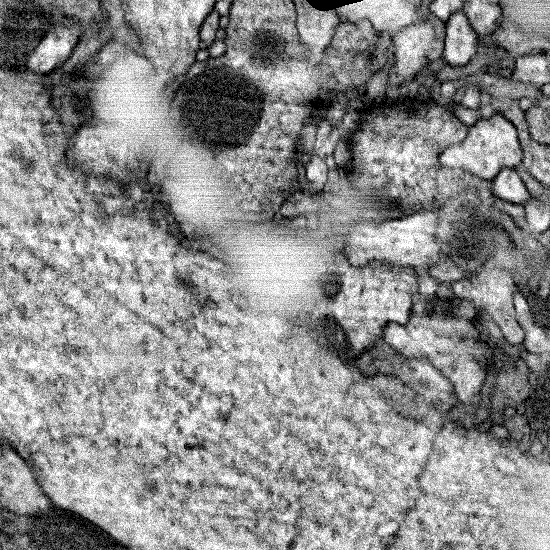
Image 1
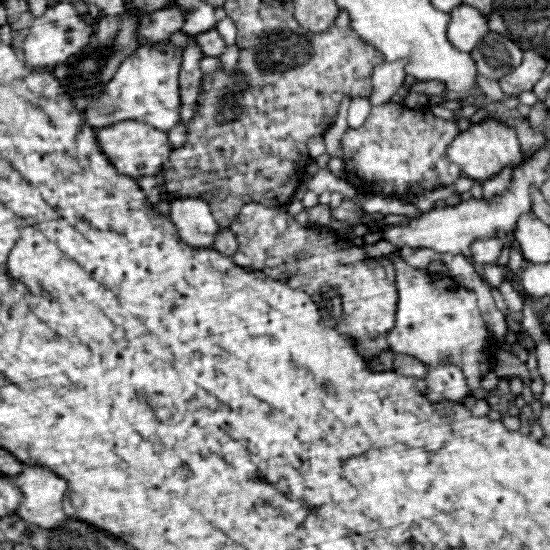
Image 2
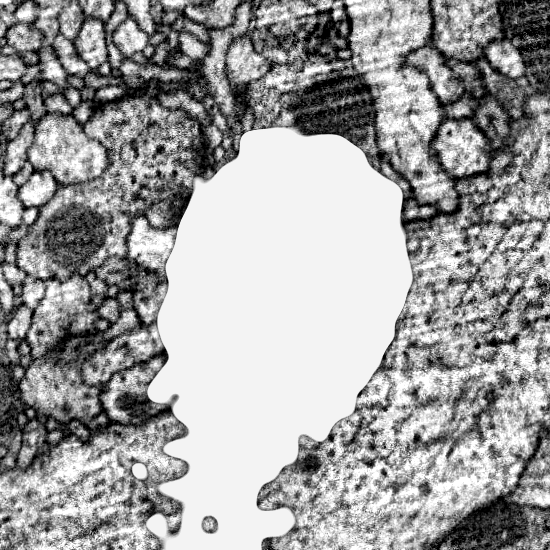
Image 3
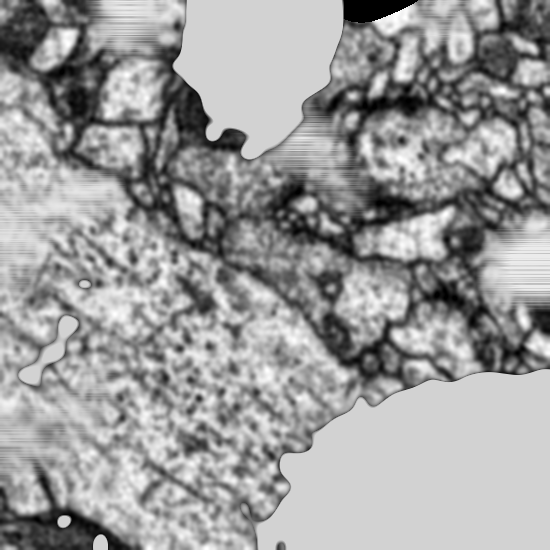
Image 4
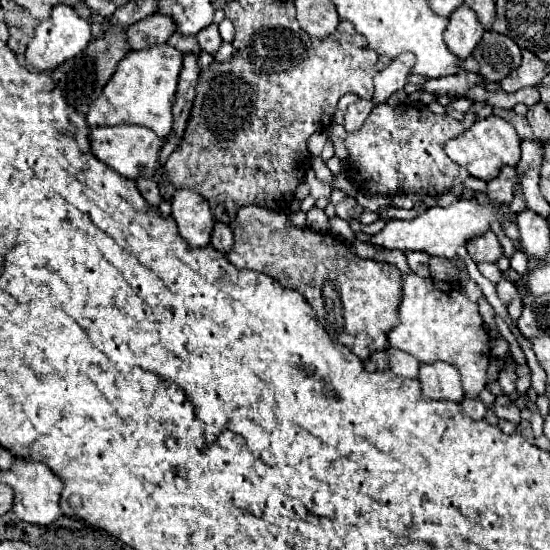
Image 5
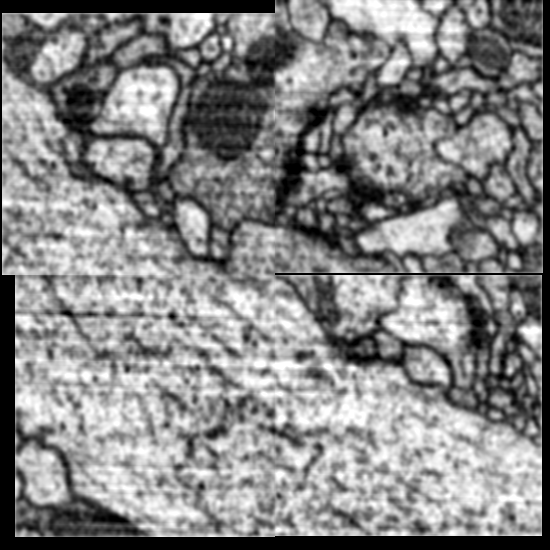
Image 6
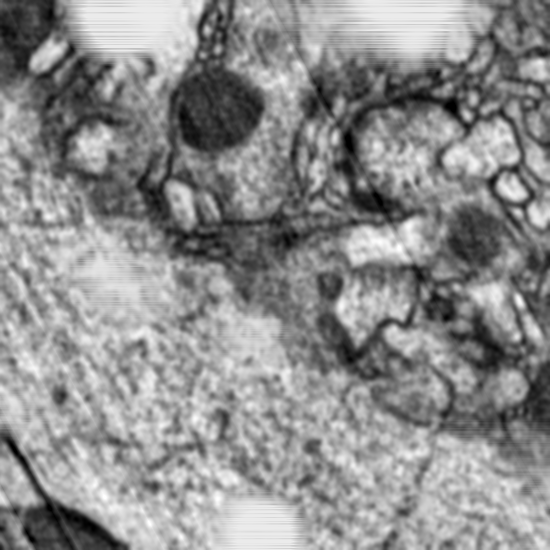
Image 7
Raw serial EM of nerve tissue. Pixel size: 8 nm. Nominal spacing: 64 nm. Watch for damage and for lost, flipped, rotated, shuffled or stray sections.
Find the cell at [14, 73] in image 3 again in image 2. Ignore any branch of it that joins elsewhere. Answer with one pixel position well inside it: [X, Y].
[523, 79]

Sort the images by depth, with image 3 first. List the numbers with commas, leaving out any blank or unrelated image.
3, 7, 1, 4, 6, 5, 2

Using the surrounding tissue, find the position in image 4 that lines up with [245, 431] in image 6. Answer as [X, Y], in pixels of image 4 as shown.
[230, 445]

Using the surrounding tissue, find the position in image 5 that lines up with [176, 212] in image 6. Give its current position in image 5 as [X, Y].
[175, 199]

